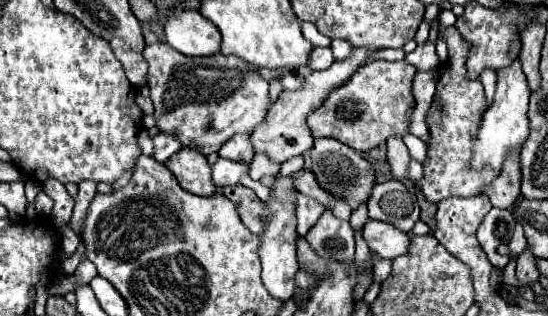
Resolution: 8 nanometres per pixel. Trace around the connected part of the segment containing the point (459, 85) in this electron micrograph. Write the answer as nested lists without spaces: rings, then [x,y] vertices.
[[[448,27],[444,31],[446,43],[448,43],[448,61],[440,69],[440,79],[436,85],[436,97],[444,103],[438,107],[434,101],[428,111],[428,127],[430,127],[430,143],[428,143],[428,159],[424,161],[424,177],[416,183],[420,185],[424,197],[432,203],[438,203],[446,197],[458,195],[458,197],[472,197],[480,193],[484,185],[488,185],[498,173],[492,169],[474,171],[470,169],[470,157],[472,157],[472,145],[480,127],[482,113],[486,111],[486,99],[484,99],[484,87],[480,81],[472,81],[466,77],[466,53],[468,45],[462,41],[456,27]]]

